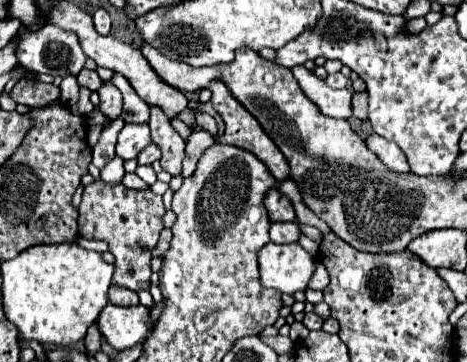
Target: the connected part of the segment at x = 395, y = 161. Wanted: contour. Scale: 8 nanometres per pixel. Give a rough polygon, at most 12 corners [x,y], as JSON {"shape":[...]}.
{"shape":[[374,133],[366,147],[386,167],[400,173],[410,171],[402,149]]}

